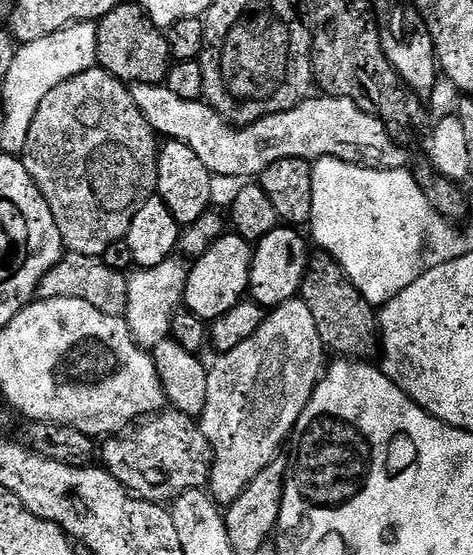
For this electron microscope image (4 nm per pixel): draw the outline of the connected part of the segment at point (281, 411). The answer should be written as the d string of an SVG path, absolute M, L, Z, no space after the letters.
M301 299L286 301L275 306L264 316L261 327L257 327L257 331L253 331L253 335L249 335L249 339L245 339L245 343L241 343L237 347L233 347L233 351L222 354L218 358L219 362L213 364L207 370L207 390L205 391L205 407L201 416L198 418L199 426L203 429L205 439L211 448L211 479L209 482L209 492L220 506L226 507L237 499L237 495L241 495L241 491L253 479L257 479L257 475L261 475L261 471L265 471L265 467L269 467L269 463L276 460L279 448L283 445L283 440L290 438L295 432L295 425L299 422L301 411L305 411L305 407L309 403L309 399L313 395L313 391L319 386L319 378L325 372L325 350L321 343L321 335L317 335L317 323L313 320L313 315L309 311L309 307Z

